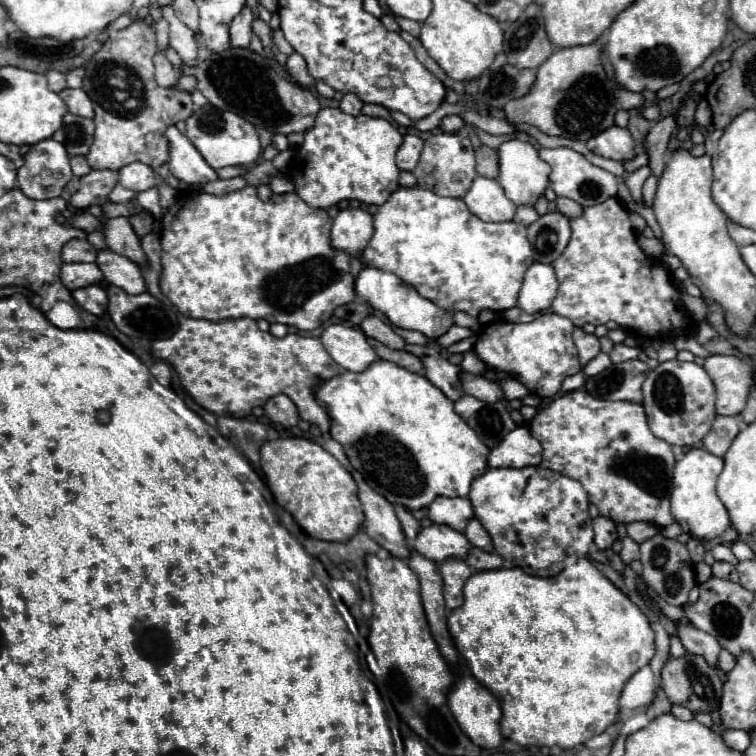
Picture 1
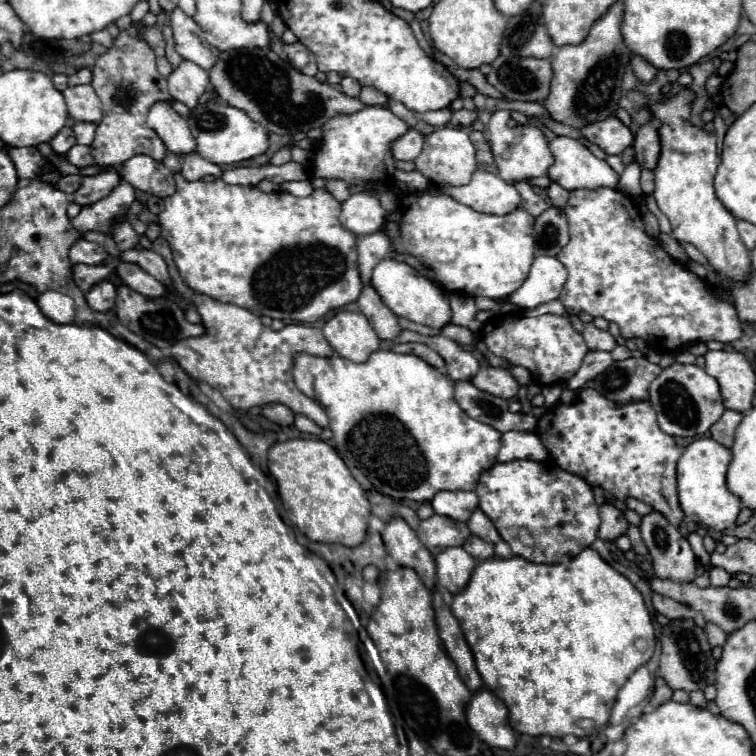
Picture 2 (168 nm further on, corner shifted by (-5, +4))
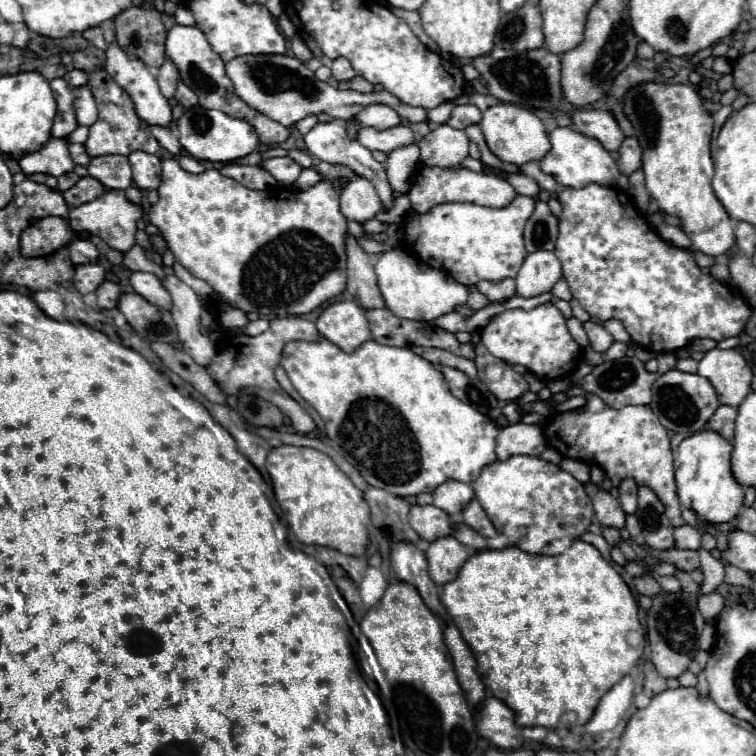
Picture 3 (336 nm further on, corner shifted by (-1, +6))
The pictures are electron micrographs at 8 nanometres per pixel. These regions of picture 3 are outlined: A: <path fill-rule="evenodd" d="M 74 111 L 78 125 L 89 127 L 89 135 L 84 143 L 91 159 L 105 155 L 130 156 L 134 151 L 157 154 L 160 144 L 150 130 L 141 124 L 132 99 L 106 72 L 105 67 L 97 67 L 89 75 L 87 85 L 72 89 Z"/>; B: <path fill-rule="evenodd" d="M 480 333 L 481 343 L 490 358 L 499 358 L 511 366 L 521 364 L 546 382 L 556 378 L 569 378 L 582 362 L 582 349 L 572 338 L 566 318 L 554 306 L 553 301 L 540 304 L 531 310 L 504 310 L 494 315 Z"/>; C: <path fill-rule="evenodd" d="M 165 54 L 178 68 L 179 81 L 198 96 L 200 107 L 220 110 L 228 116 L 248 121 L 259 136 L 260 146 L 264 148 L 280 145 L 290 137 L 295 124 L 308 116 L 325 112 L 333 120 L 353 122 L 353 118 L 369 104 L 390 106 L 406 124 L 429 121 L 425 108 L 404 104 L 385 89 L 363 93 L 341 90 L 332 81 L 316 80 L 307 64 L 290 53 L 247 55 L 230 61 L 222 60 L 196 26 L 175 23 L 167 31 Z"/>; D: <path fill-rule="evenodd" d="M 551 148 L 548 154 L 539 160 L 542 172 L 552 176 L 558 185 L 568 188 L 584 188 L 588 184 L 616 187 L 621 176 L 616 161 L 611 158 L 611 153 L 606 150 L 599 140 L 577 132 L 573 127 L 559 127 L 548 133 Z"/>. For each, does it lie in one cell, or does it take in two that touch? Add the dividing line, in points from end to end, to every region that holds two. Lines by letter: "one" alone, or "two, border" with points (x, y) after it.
A: two, border (87, 84), (97, 109), (97, 116), (89, 127)
B: one
C: two, border (225, 61), (224, 71), (232, 83), (233, 90), (251, 107), (291, 128)
D: one

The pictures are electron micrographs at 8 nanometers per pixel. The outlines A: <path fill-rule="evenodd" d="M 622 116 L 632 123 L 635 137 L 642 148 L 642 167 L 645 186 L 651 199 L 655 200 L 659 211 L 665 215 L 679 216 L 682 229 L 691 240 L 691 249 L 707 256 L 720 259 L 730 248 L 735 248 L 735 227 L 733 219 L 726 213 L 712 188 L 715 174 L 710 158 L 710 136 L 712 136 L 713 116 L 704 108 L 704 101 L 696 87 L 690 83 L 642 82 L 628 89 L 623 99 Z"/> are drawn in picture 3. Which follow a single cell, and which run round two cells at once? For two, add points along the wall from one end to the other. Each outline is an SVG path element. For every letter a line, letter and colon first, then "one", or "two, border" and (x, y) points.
A: one

